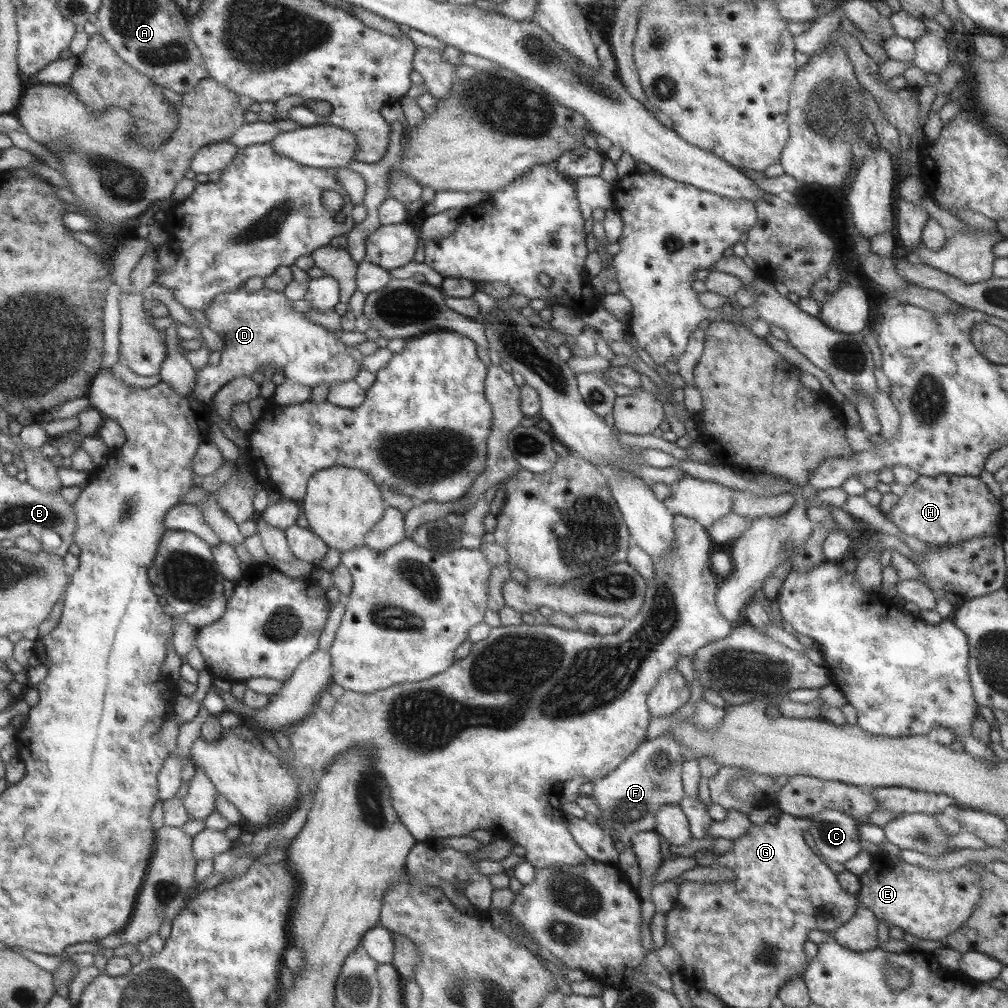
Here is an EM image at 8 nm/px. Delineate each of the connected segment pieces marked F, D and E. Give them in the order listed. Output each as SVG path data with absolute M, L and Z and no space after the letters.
M666 735L644 740L623 762L592 782L592 797L599 808L599 815L589 816L591 824L599 826L614 840L619 834L631 836L635 832L652 830L656 812L663 804L679 803L684 797L681 780L684 747Z
M243 286L237 288L237 290L231 290L231 292L221 292L221 294L217 294L217 296L213 296L213 300L211 300L211 304L205 308L205 310L201 310L205 319L208 320L207 326L215 332L222 340L222 349L219 354L219 364L207 365L203 368L203 371L197 372L196 383L194 389L192 390L192 398L203 403L209 404L211 398L213 398L213 394L221 388L222 385L225 385L228 380L231 380L235 377L242 376L251 376L254 372L255 368L261 366L262 368L271 368L272 372L282 371L283 375L303 386L309 386L311 389L318 384L326 383L326 386L334 385L343 381L349 381L353 379L357 372L359 371L359 364L355 361L351 355L349 354L347 345L342 343L339 338L337 338L336 334L333 334L331 330L327 330L325 327L322 327L319 324L312 323L307 317L304 316L303 313L297 312L293 308L293 303L291 300L287 299L283 292L273 292L273 290L269 290L269 288L265 288L264 286L252 293L247 292Z
M879 851L871 856L871 866L858 876L859 889L855 896L857 906L873 912L877 922L882 920L887 926L899 927L903 933L911 934L917 939L943 941L949 933L965 924L973 911L973 905L979 901L981 888L977 877L977 872L968 863L951 870L926 870L909 864L900 857Z

